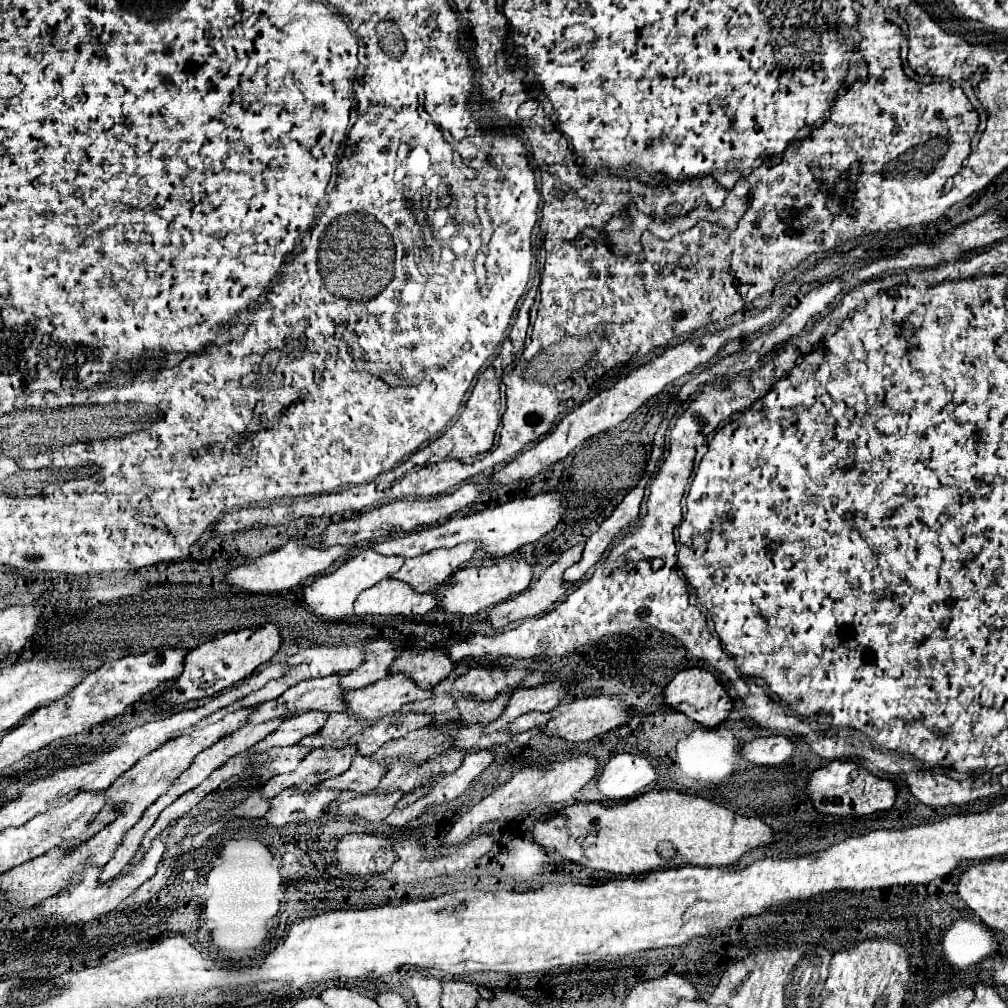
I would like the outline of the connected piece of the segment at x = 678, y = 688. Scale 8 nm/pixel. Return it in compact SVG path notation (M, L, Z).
M689 668L675 674L675 678L663 690L663 704L671 710L683 712L687 718L695 720L697 724L705 728L715 728L717 724L721 724L733 708L733 702L727 696L725 688L719 684L719 680L713 678L711 672L701 668Z

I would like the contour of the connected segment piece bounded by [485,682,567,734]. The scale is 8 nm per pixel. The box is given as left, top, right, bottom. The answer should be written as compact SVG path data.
M547 682L547 684L541 684L541 686L529 688L529 690L521 688L521 690L511 692L507 708L503 710L503 714L495 722L487 724L485 734L505 730L507 724L513 722L521 714L527 714L527 712L533 712L533 710L539 710L539 712L553 710L561 702L565 692L567 692L567 686L563 682Z

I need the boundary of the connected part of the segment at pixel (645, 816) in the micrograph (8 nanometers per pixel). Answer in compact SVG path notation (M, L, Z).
M651 790L625 804L573 804L547 820L537 820L533 838L567 860L621 876L679 866L731 866L745 852L773 842L775 832L759 818L733 814L701 796L675 790Z

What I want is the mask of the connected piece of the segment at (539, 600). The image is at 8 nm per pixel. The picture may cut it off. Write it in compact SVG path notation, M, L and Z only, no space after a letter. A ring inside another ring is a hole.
M579 544L579 546L569 548L567 552L563 552L563 554L561 554L561 558L559 558L557 562L553 562L553 564L551 564L551 566L549 566L549 568L541 574L541 576L539 576L539 580L535 580L535 582L531 584L531 588L527 588L527 592L521 592L519 596L511 598L511 600L507 600L507 602L503 602L503 604L497 604L497 606L489 612L489 616L487 616L489 626L491 626L493 630L513 626L513 624L515 624L515 622L519 622L521 618L539 616L539 614L543 614L545 610L549 610L549 606L553 606L555 602L559 602L559 600L567 594L567 590L571 588L571 584L563 582L563 572L565 572L569 566L573 566L573 564L581 558L581 550L583 550L583 546L581 546L581 544Z

